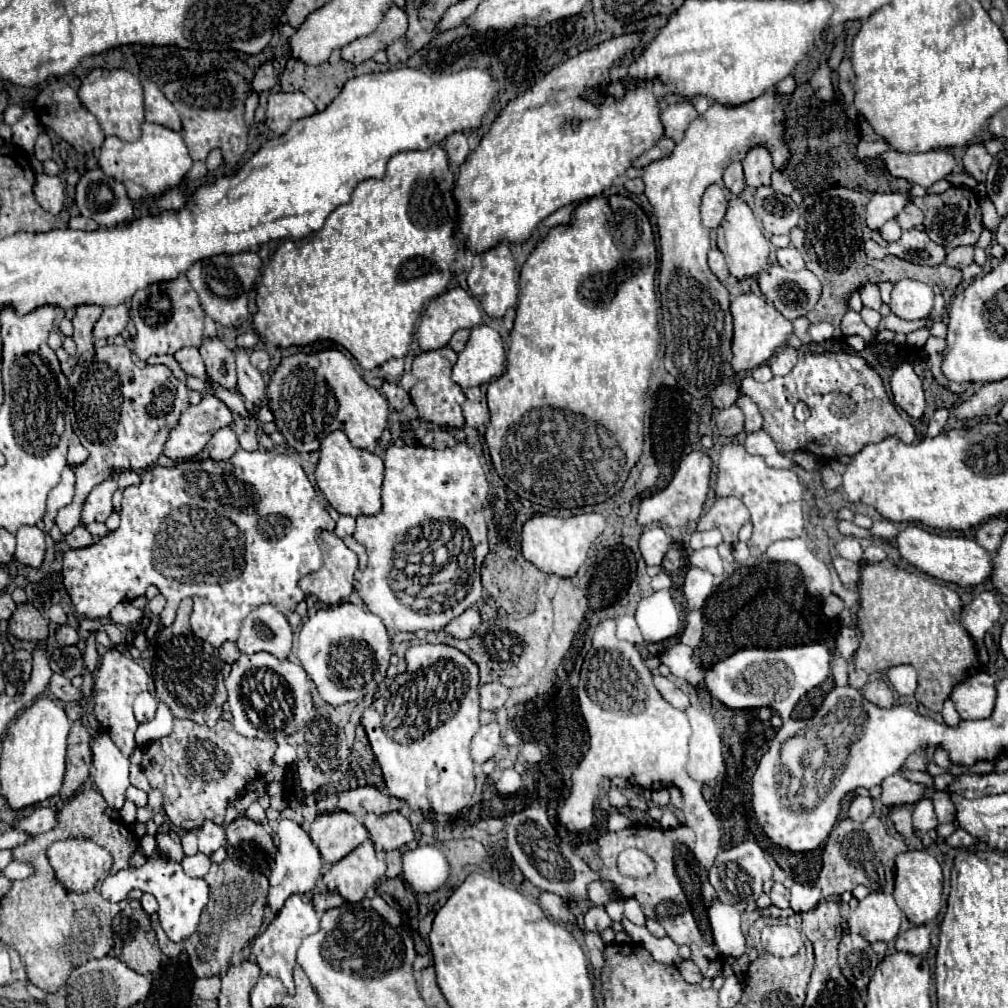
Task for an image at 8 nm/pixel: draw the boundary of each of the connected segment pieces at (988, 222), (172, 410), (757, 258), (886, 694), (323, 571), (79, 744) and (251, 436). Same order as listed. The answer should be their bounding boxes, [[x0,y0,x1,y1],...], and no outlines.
[[980,198,1001,229],[55,345,189,535],[717,197,770,279],[863,679,893,707],[299,531,357,605],[61,721,93,801],[239,433,259,451]]

